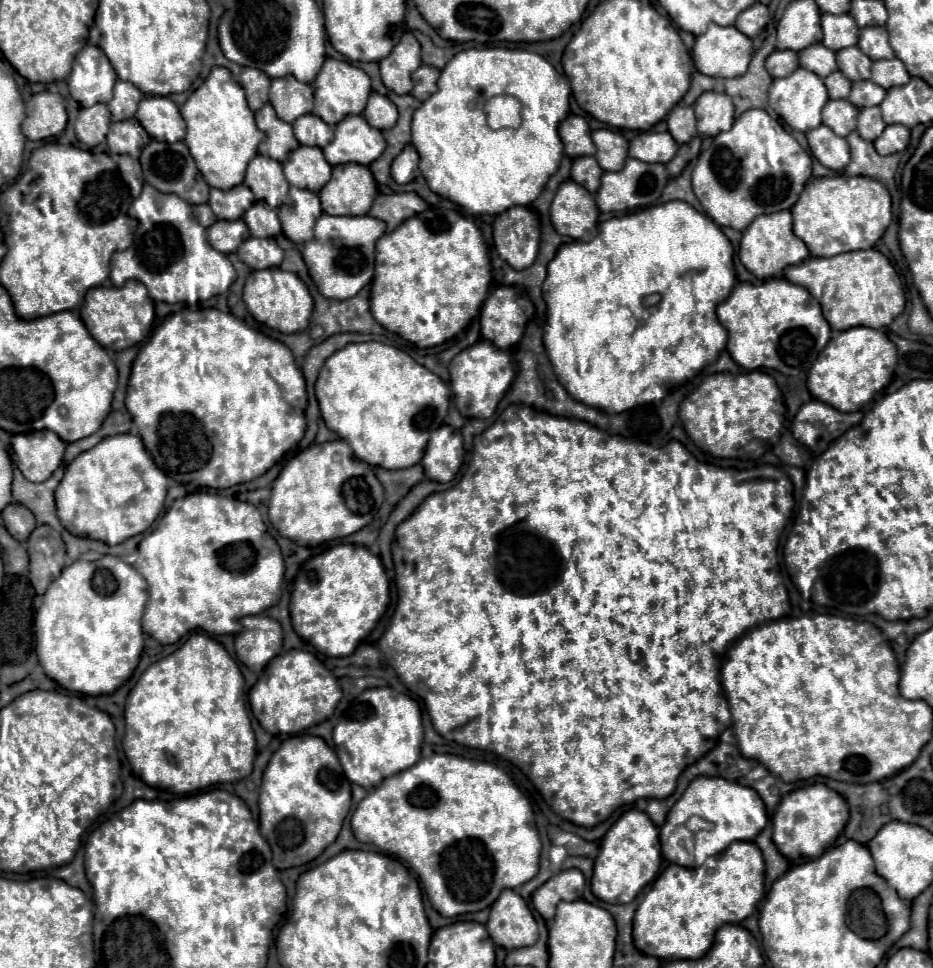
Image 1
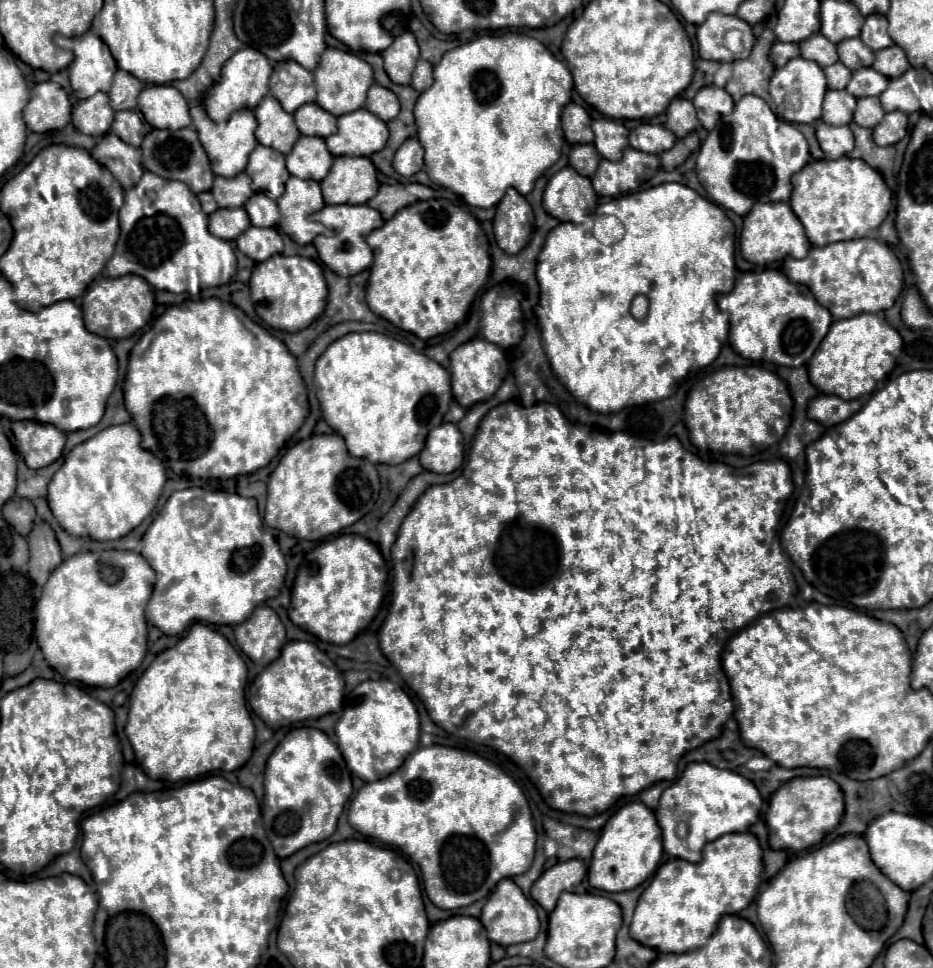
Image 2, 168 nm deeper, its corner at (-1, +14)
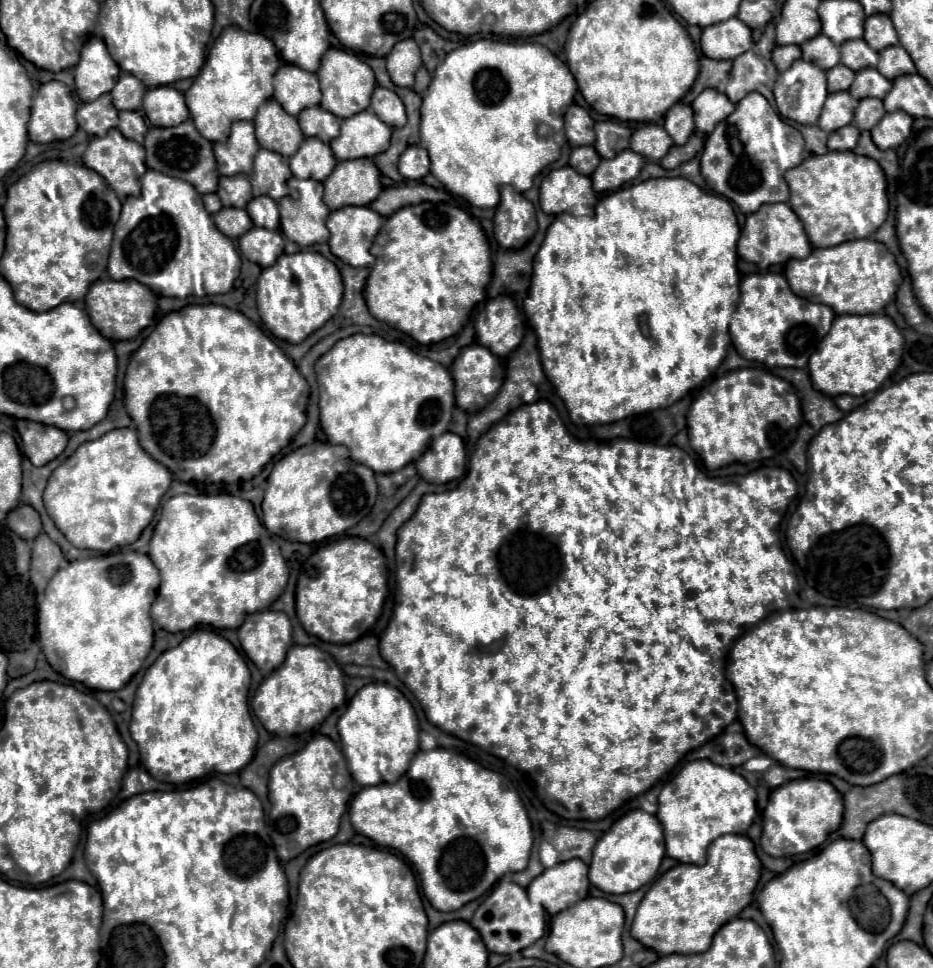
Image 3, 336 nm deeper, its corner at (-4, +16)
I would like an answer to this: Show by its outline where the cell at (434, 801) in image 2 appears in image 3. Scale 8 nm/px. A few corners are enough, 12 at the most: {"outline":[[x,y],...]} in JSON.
{"outline":[[445,748],[361,788],[359,834],[441,912],[525,870],[511,780]]}

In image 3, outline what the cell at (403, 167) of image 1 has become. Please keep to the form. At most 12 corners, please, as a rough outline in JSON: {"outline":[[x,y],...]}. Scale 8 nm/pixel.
{"outline":[[409,146],[399,158],[399,172],[421,180],[429,172],[429,156]]}

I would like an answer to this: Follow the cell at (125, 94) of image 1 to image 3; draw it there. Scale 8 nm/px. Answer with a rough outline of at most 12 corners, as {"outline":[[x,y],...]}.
{"outline":[[121,72],[111,90],[117,110],[139,110],[147,88]]}

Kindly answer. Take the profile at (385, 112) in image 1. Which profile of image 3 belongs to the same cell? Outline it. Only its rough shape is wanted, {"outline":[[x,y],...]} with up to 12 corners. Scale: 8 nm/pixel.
{"outline":[[383,86],[371,98],[371,110],[391,126],[405,126],[401,98]]}

